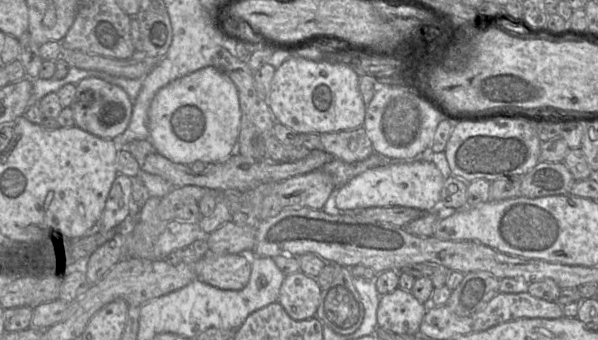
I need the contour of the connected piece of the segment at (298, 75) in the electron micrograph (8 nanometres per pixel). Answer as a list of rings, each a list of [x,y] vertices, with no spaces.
[[[290,57],[276,69],[267,102],[275,121],[299,134],[357,129],[364,125],[367,110],[359,90],[359,78],[346,64]]]

